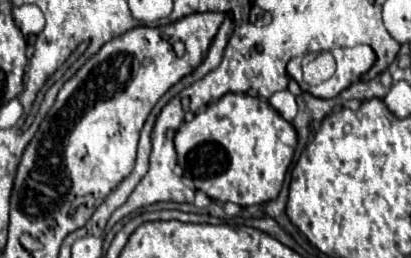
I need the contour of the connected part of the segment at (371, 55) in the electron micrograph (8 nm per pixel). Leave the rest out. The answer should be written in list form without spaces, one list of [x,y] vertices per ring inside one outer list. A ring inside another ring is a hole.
[[[355,46],[355,48],[337,48],[331,50],[333,58],[335,58],[335,74],[317,84],[317,86],[305,86],[305,90],[309,94],[313,94],[315,98],[335,98],[339,92],[343,92],[345,88],[349,88],[353,82],[357,82],[377,60],[375,52],[371,46]]]

